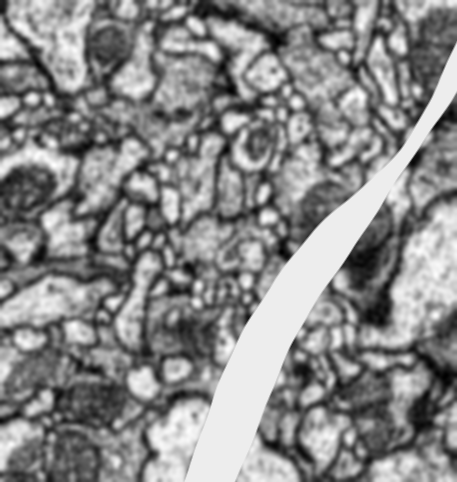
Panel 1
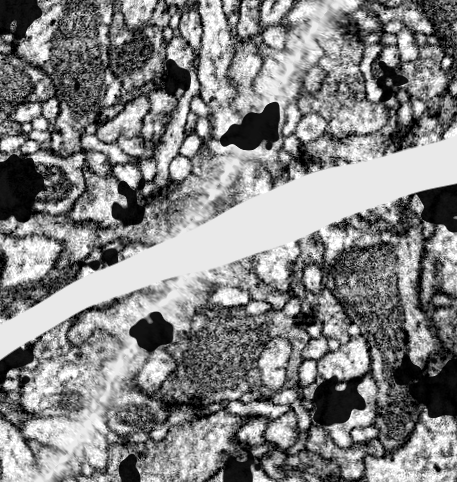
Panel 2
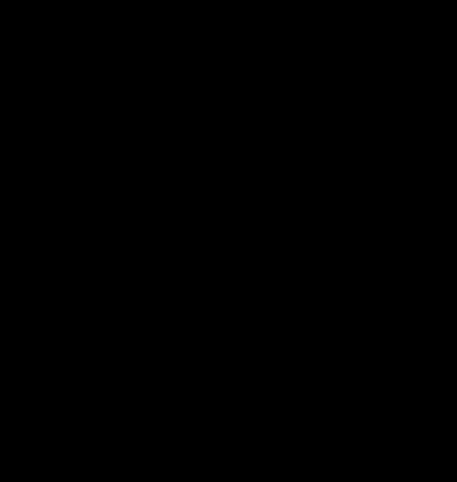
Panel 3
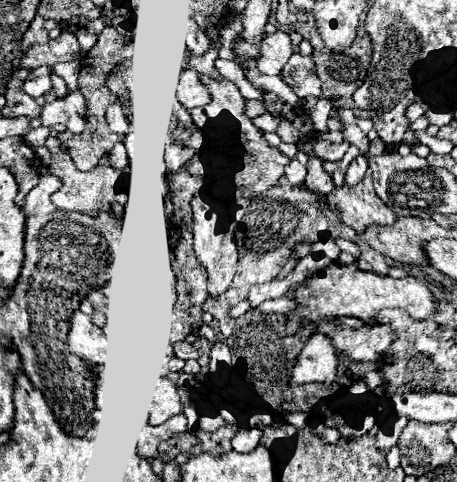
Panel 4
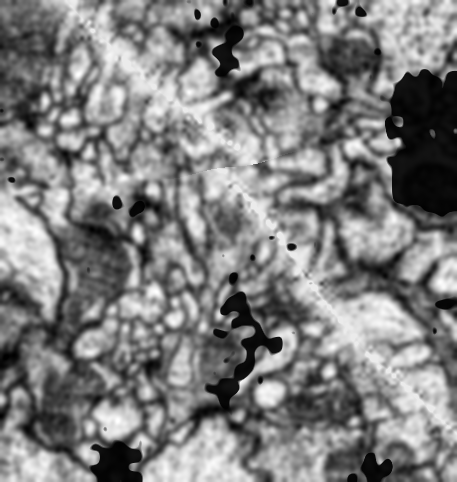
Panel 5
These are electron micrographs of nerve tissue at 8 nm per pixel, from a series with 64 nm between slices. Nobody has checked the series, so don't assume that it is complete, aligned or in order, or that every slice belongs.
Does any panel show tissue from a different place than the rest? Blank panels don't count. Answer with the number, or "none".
none

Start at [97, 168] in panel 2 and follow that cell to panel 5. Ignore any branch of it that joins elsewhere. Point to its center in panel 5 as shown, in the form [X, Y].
[323, 192]

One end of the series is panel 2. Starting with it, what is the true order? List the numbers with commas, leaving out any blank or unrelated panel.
2, 4, 5, 1

